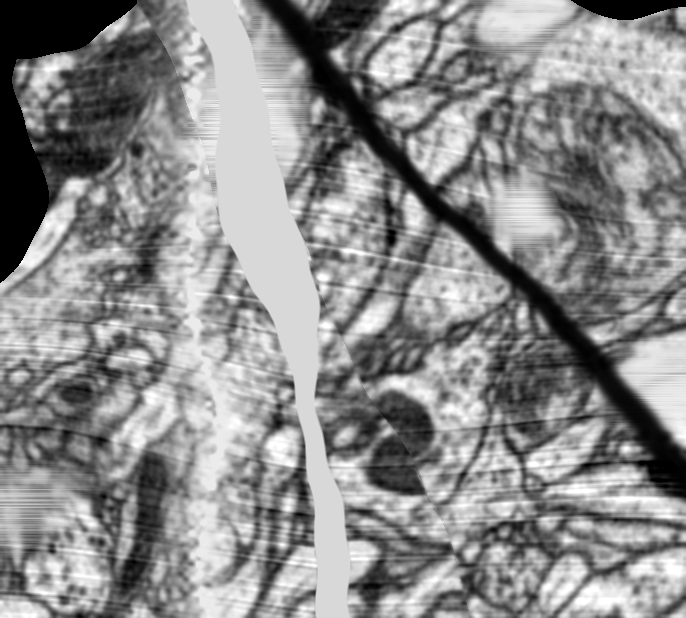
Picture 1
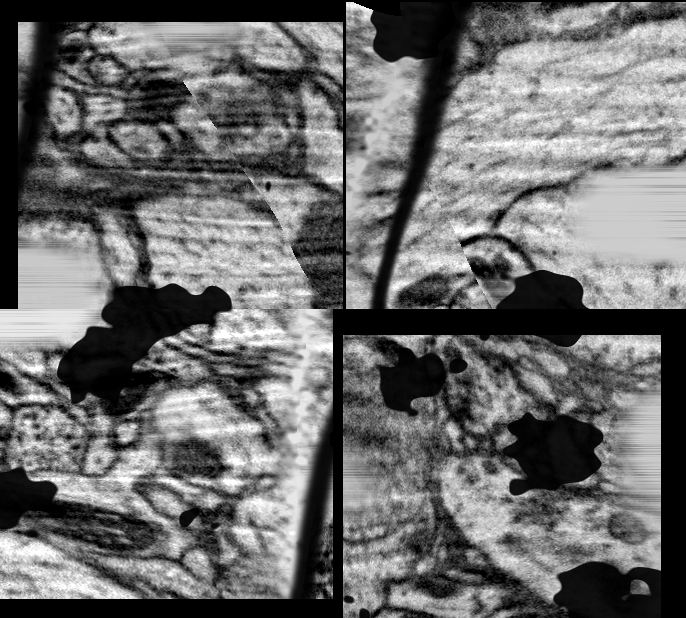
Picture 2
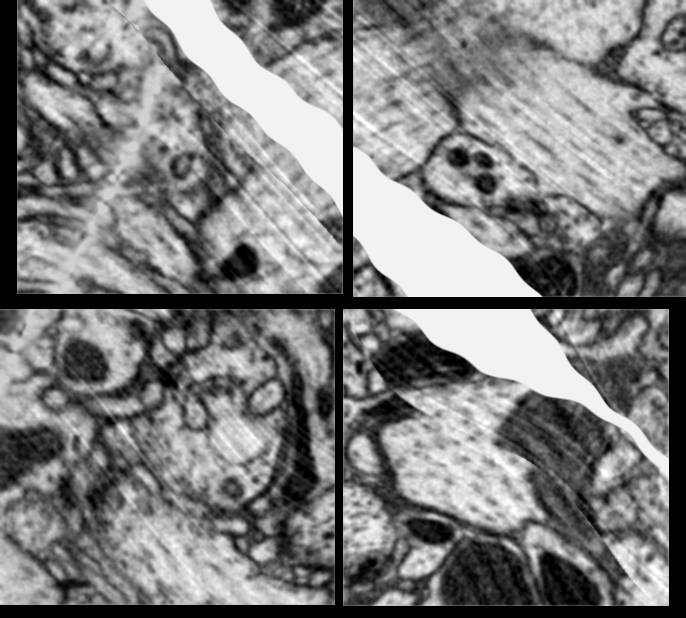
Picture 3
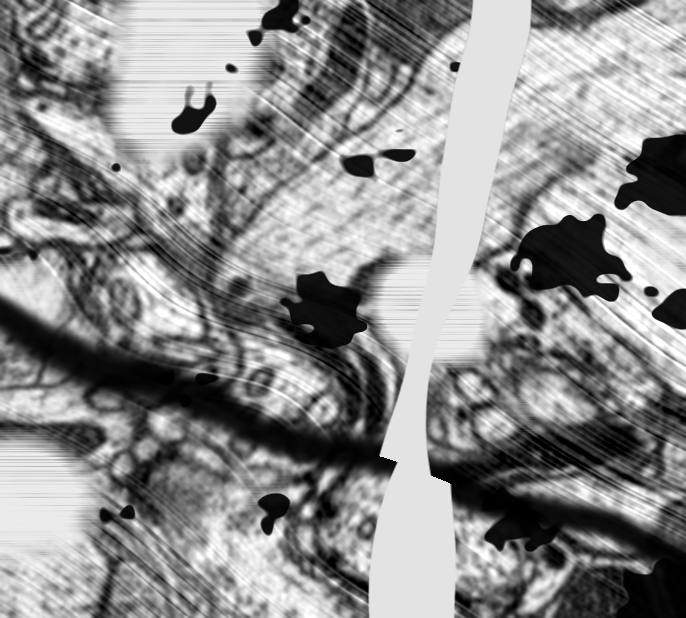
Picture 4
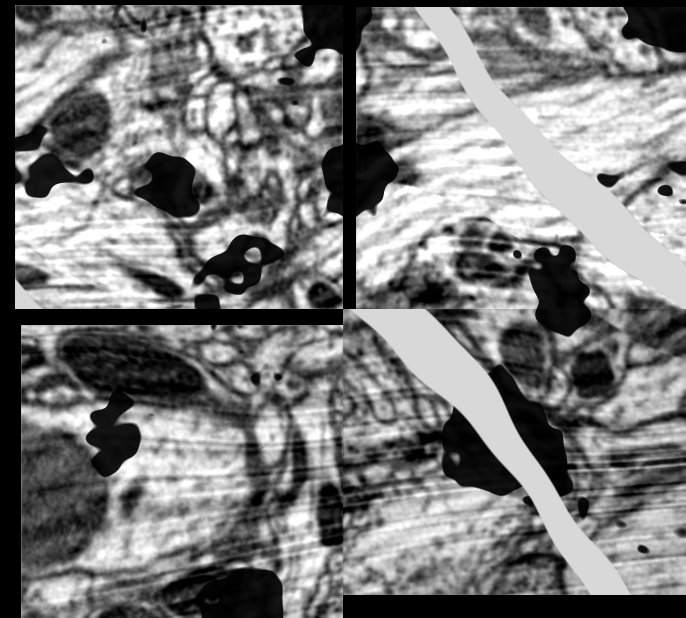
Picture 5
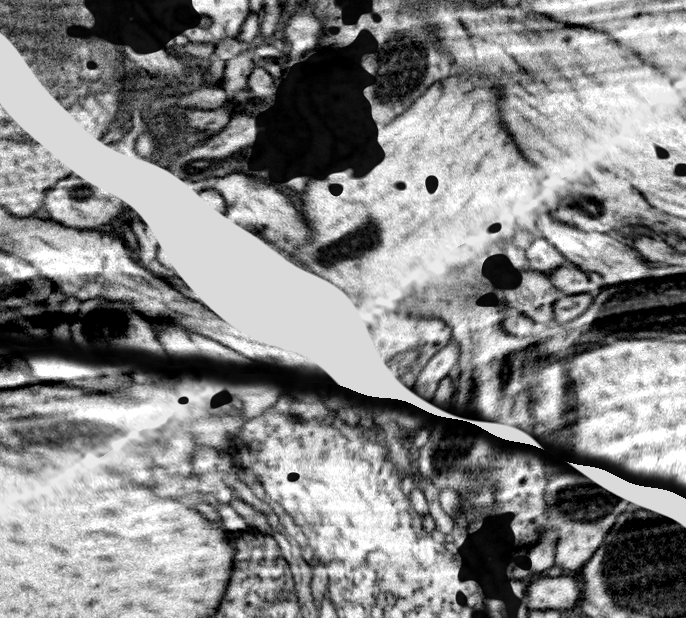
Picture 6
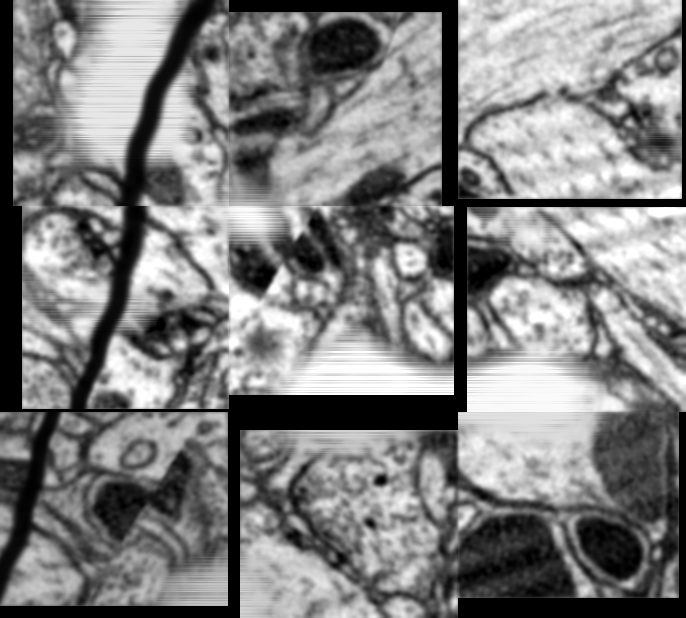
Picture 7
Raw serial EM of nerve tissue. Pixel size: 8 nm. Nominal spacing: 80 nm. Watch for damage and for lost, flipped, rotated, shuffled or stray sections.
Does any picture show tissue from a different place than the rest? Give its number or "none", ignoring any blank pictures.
1

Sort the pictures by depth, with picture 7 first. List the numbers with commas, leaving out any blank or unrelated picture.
7, 2, 4, 3, 6, 5

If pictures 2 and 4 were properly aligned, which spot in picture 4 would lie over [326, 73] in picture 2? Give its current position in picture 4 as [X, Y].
[678, 400]

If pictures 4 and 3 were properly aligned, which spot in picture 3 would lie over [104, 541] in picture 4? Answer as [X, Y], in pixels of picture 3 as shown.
[66, 571]

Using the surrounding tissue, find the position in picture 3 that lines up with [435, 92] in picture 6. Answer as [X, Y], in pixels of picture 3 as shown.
[327, 40]

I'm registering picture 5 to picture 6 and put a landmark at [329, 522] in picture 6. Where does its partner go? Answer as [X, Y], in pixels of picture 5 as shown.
[445, 546]

